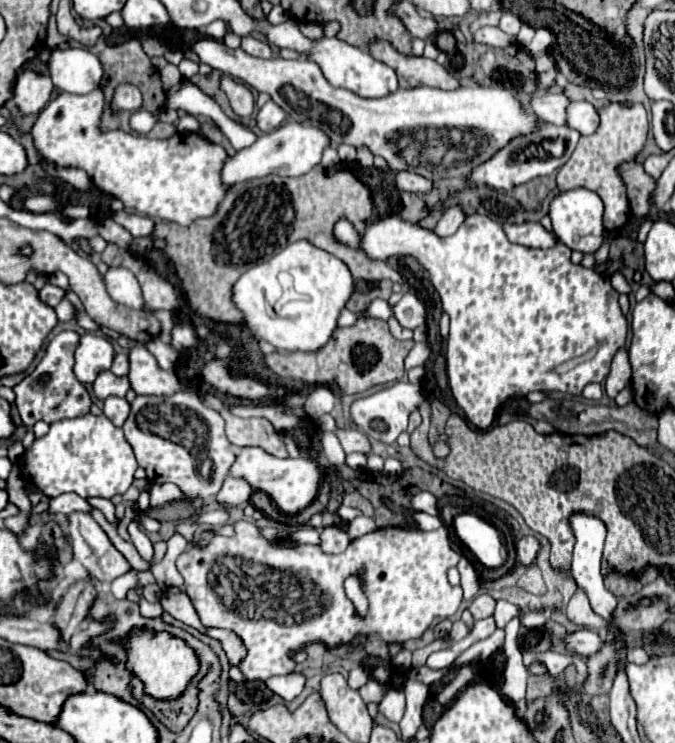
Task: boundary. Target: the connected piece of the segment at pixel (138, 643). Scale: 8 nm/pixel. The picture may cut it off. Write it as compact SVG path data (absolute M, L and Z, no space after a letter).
M140 630L132 634L128 644L128 668L146 684L146 694L168 700L180 696L180 692L194 678L198 672L198 658L194 656L192 648L166 632L152 634L148 630Z

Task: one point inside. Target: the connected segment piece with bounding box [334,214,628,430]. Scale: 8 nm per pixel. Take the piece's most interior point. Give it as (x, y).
(554, 325)

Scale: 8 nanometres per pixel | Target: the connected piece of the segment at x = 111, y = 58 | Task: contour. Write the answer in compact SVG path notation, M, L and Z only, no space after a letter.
M100 38L96 46L90 48L90 52L94 52L100 62L104 64L104 80L102 80L102 90L104 90L104 96L106 96L106 114L108 114L108 106L110 106L110 96L112 96L112 90L118 86L118 84L134 84L138 86L138 90L142 92L144 96L144 104L142 108L148 110L148 112L160 112L164 108L164 102L166 102L166 96L164 96L164 90L162 90L162 82L160 82L160 76L156 72L156 68L152 66L150 58L144 54L142 46L138 40L128 40L124 44L118 44L118 46L110 46L106 42L106 38Z

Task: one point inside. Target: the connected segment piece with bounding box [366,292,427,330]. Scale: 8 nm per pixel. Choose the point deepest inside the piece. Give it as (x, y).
(411, 312)

